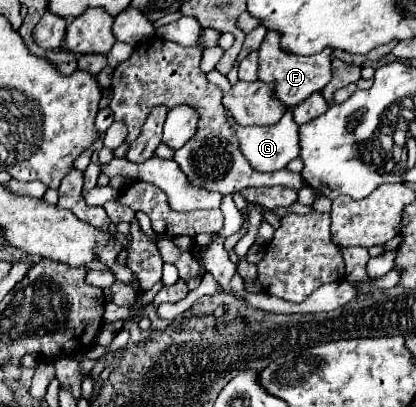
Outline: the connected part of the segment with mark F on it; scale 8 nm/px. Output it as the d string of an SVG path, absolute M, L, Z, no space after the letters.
M267 31L261 49L259 49L259 79L265 83L275 81L275 95L287 105L293 107L299 101L305 101L311 93L321 91L331 81L331 51L323 49L315 55L293 55L283 51L281 47L281 35L277 31Z

